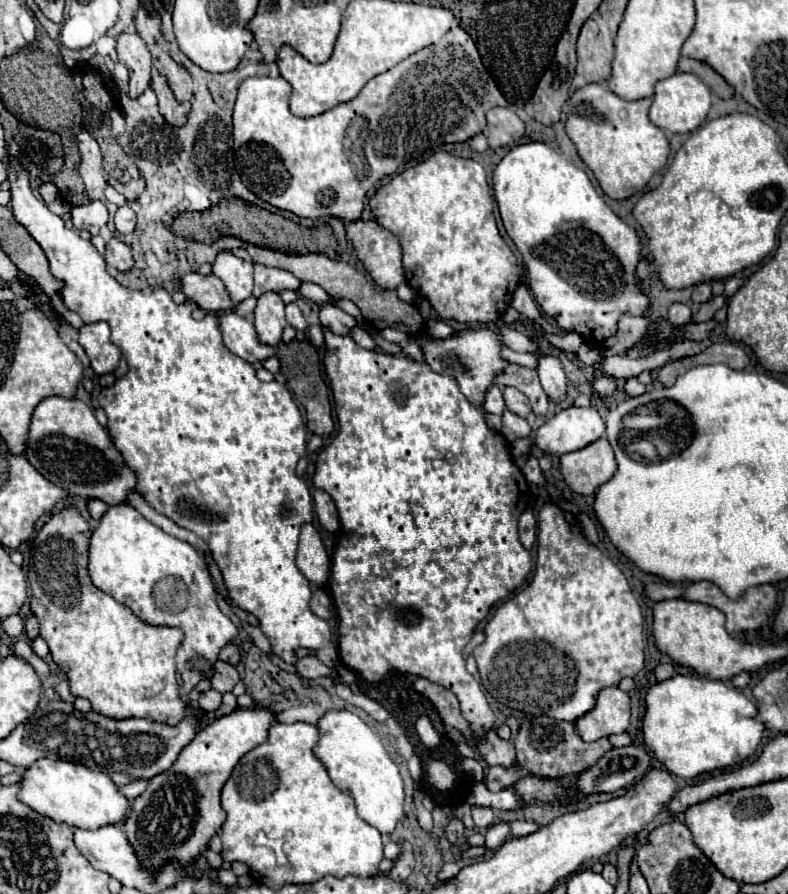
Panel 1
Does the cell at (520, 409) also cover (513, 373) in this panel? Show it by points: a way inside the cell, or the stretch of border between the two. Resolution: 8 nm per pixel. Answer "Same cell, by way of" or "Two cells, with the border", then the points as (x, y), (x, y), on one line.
Two cells, with the border (502, 388), (516, 387), (518, 391), (522, 391), (522, 393), (524, 393), (524, 395), (528, 397), (533, 412)

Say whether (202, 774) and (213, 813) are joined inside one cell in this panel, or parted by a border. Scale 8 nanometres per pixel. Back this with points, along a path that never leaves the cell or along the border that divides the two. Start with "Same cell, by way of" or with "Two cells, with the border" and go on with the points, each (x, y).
Same cell, by way of (209, 794)

